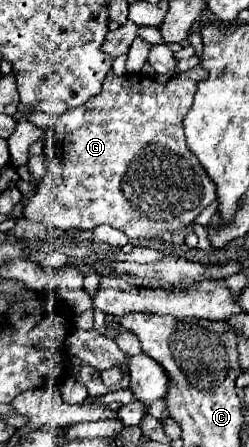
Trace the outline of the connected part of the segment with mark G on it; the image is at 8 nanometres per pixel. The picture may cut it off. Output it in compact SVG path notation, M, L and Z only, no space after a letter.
M200 64L188 72L172 76L164 84L146 74L116 76L110 70L104 78L100 94L90 98L80 108L68 110L56 120L56 142L52 150L46 150L48 170L38 186L38 192L28 200L24 216L60 230L92 230L98 224L110 224L128 238L138 240L188 226L206 206L216 200L216 186L212 180L208 180L202 164L186 146L182 126L182 120L192 106L196 84L206 76L208 72Z

